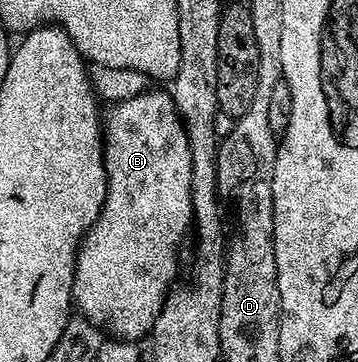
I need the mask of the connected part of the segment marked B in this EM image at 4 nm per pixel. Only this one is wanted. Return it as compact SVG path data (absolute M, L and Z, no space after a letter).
M148 89L142 91L137 97L129 97L129 101L110 104L102 116L101 130L103 133L103 165L107 174L107 192L105 193L103 207L98 211L97 221L83 236L83 242L79 245L79 252L75 254L75 276L71 286L71 297L74 310L82 318L88 319L90 323L94 323L96 327L106 332L108 336L118 340L139 341L142 335L144 338L151 334L151 326L155 323L157 313L163 308L163 302L167 299L167 292L176 282L175 274L179 271L179 246L182 245L183 238L186 235L190 236L193 231L195 214L191 208L189 141L187 140L187 130L183 127L183 120L179 118L175 103L166 90L154 91L154 89Z

